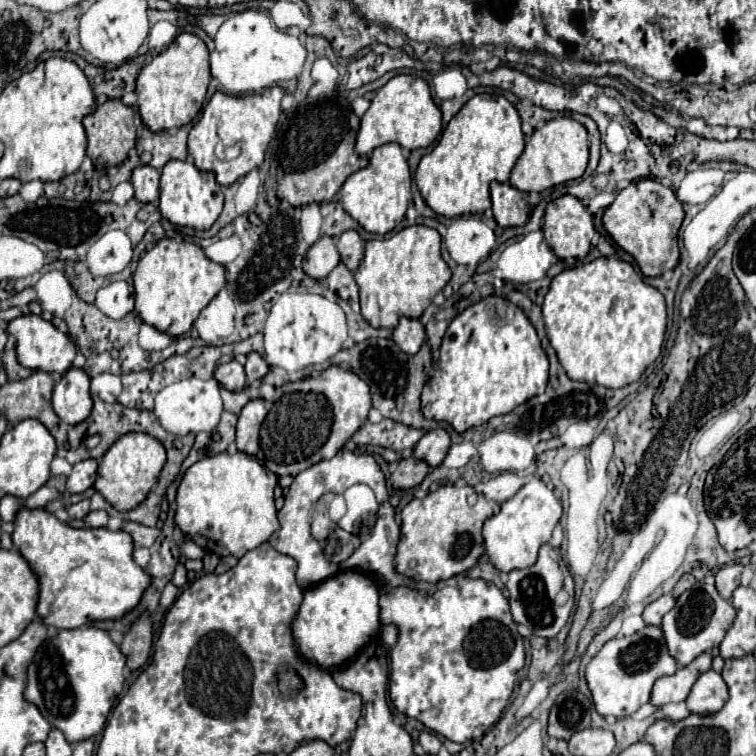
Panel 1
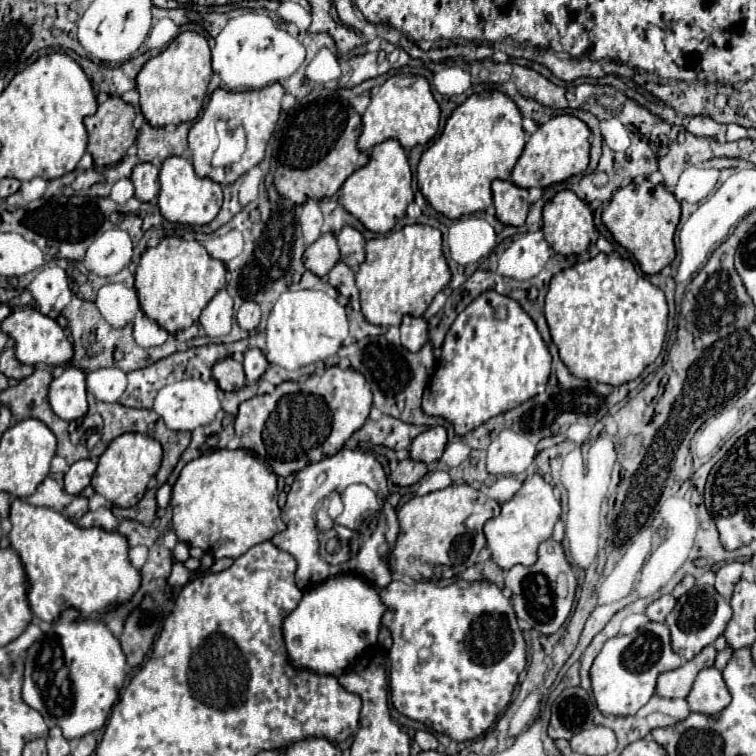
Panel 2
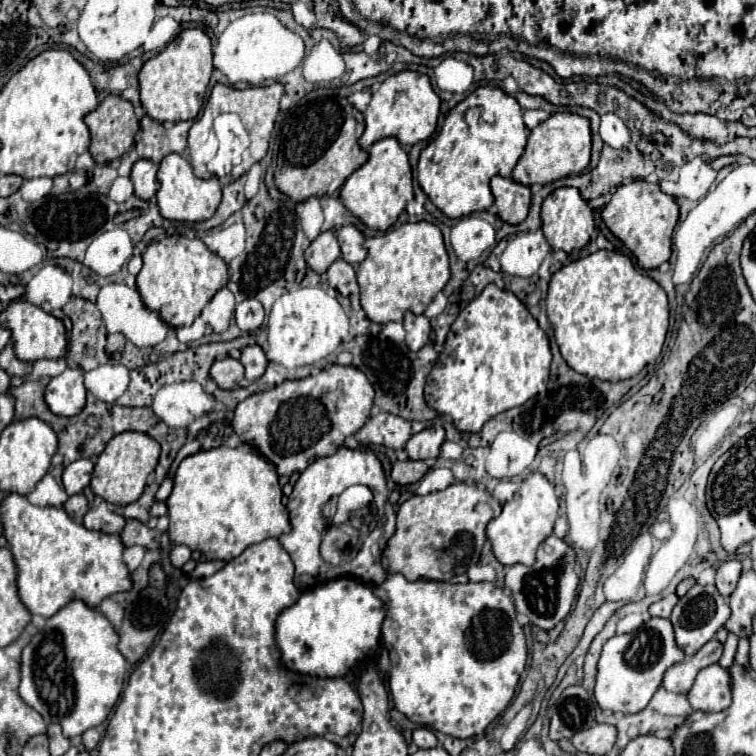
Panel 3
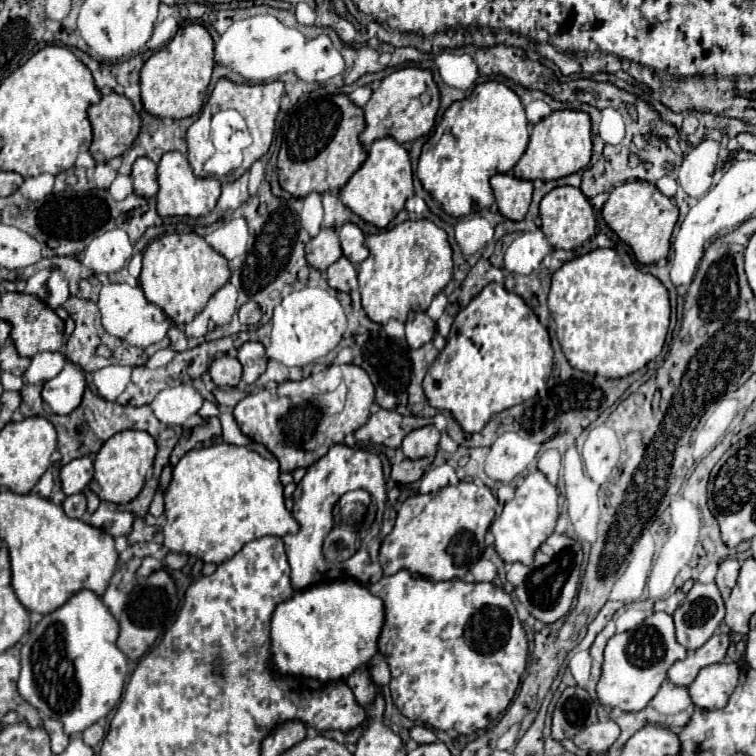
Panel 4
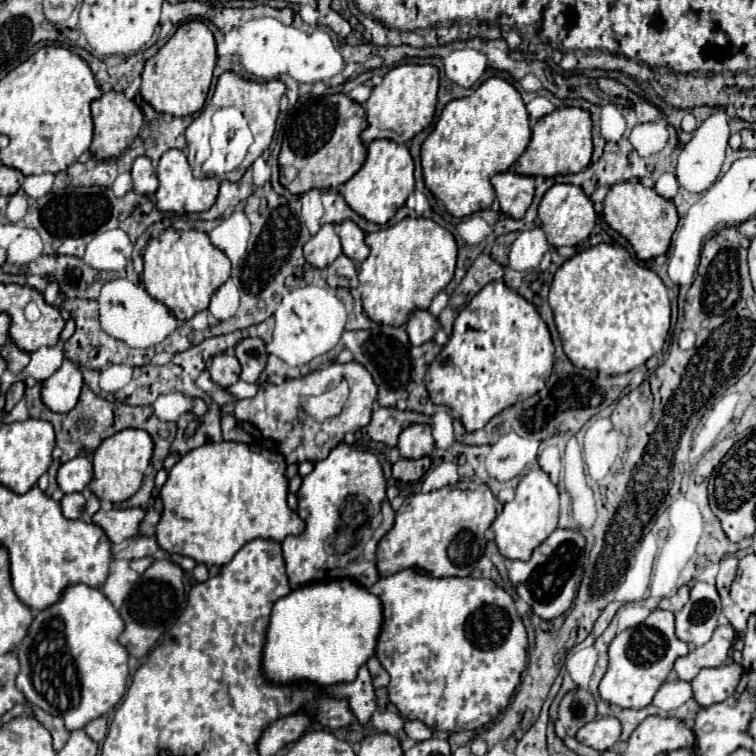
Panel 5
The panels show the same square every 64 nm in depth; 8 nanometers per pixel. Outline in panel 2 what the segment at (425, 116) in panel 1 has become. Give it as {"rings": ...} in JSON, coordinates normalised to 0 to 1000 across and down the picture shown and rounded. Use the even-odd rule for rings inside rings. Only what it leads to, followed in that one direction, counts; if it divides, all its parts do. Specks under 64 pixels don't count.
{"rings":[[[521,98],[503,114],[497,127],[492,127],[489,140],[479,151],[479,177],[474,183],[474,196],[487,201],[513,183],[524,183],[534,196],[548,196],[550,190],[569,188],[579,175],[579,167],[582,140],[574,132],[566,106],[548,98]]]}

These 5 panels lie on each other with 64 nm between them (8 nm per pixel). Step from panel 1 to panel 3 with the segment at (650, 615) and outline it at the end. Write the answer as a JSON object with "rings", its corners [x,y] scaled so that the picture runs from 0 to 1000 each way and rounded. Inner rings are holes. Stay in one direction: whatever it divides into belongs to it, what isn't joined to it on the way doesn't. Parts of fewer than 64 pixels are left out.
{"rings":[[[884,786],[884,788],[873,791],[870,796],[865,796],[865,799],[860,802],[860,812],[862,812],[862,815],[886,817],[886,812],[889,812],[894,796],[897,796],[897,786]]]}

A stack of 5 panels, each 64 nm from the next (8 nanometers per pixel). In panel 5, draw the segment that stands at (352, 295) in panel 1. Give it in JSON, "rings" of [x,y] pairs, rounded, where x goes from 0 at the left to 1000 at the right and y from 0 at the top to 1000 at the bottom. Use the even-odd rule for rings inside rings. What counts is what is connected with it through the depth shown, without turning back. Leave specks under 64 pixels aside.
{"rings":[[[450,336],[437,352],[434,352],[434,365],[431,365],[434,376],[447,381],[471,381],[474,378],[474,360],[471,360],[471,349],[458,339]]]}

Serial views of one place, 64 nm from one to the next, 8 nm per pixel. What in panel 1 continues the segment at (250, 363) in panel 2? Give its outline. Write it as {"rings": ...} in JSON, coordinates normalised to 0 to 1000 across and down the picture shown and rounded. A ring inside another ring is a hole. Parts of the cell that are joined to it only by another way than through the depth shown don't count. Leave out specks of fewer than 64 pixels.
{"rings":[[[331,466],[325,471],[325,500],[328,500],[328,505],[336,505],[336,503],[349,500],[354,489],[357,487],[354,487],[352,476],[341,466]]]}

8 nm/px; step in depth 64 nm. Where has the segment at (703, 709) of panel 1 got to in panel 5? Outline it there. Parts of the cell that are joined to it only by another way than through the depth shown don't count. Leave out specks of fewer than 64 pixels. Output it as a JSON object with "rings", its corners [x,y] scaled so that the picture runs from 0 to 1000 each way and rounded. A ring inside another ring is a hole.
{"rings":[[[955,878],[950,884],[929,884],[923,894],[915,899],[918,926],[937,937],[947,929],[958,929],[974,913],[979,902],[981,881],[979,878]]]}

